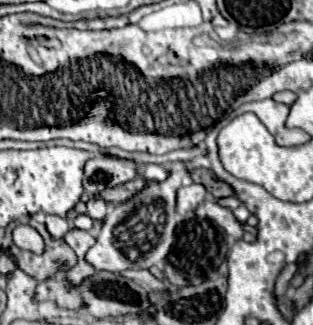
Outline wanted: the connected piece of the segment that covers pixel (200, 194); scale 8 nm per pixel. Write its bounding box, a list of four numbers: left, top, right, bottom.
[178,184,208,212]

